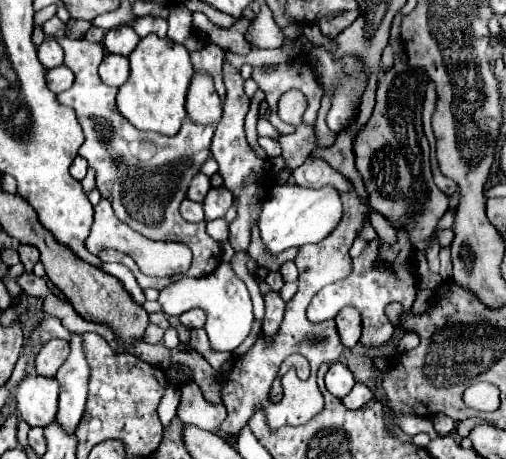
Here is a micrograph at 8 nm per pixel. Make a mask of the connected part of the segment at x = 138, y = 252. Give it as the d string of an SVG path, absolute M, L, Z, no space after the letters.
M102 197L100 203L94 207L94 225L92 225L92 231L86 239L86 249L94 255L98 255L102 249L116 249L116 251L122 251L126 255L130 255L136 265L140 267L142 273L146 275L156 275L156 277L176 277L176 275L184 275L188 269L190 269L190 261L192 261L192 251L190 247L186 247L184 243L172 243L172 241L152 241L152 239L146 239L142 235L134 235L134 231L120 223L116 217L114 217L114 211L112 211L112 203Z

